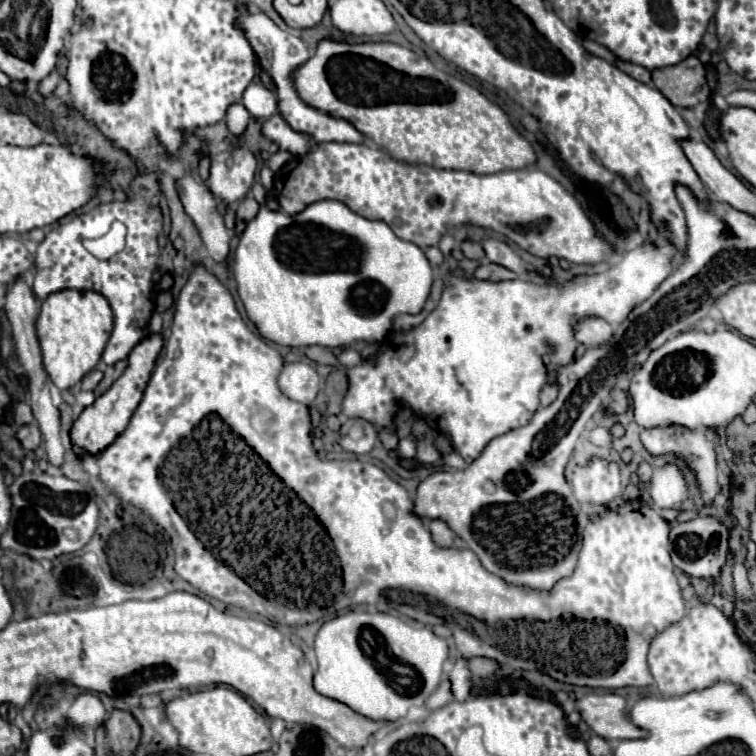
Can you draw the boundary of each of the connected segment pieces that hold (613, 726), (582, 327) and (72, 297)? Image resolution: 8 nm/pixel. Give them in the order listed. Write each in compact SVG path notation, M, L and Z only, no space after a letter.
M590 693L576 703L588 727L604 739L644 739L648 733L628 717L628 703L616 693Z
M584 317L574 321L574 339L584 347L604 345L614 333L614 327L600 317Z
M60 291L44 299L36 333L44 357L44 367L58 389L70 389L78 385L86 373L90 373L104 351L104 345L112 331L112 309L108 301L94 291Z

